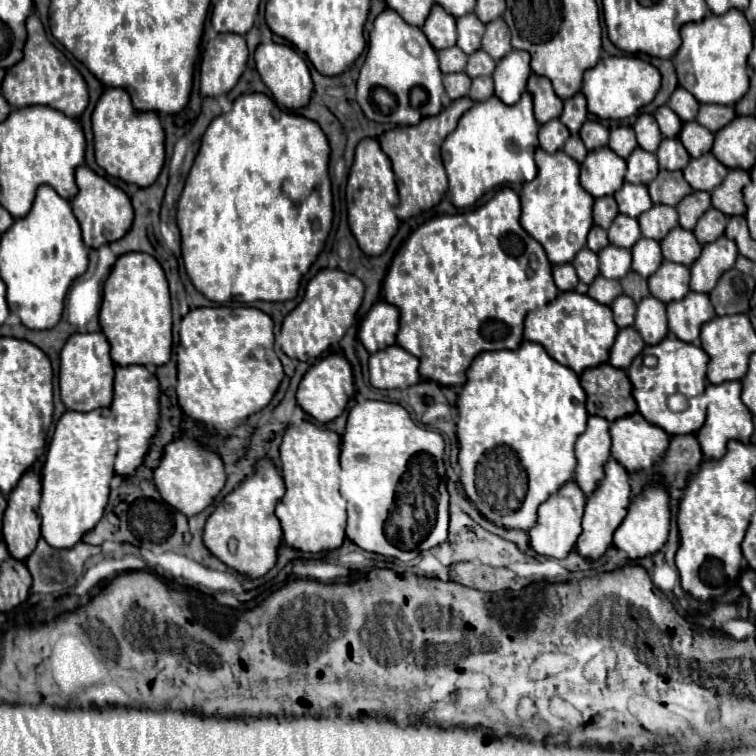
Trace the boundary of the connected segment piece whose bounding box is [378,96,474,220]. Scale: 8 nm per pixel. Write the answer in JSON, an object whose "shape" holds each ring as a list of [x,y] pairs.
{"shape":[[[468,96],[458,98],[448,108],[444,108],[438,116],[422,118],[416,126],[396,126],[378,138],[384,154],[390,158],[392,168],[394,168],[398,194],[400,194],[400,204],[396,206],[396,216],[400,220],[406,220],[414,214],[430,210],[444,196],[444,192],[448,188],[448,180],[446,180],[446,172],[444,172],[444,166],[440,160],[440,146],[442,146],[444,138],[456,128],[458,118],[468,108],[472,108],[472,104],[474,104],[472,98],[468,98]]]}

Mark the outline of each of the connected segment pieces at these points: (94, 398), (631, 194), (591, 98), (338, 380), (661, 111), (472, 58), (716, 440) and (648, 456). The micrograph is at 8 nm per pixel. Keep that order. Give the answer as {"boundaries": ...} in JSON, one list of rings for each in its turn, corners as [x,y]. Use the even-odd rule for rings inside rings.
{"boundaries":[[[[102,332],[72,334],[60,352],[60,396],[68,410],[90,412],[94,408],[110,406],[112,402],[112,382],[114,382],[114,362],[110,358],[110,344]]],[[[624,182],[618,192],[614,192],[614,198],[618,202],[618,208],[626,216],[640,216],[644,210],[652,208],[652,198],[648,194],[648,188],[644,184],[630,184]]],[[[606,56],[594,68],[584,72],[582,94],[588,100],[588,110],[604,120],[624,120],[636,114],[644,104],[652,102],[660,88],[660,72],[650,62],[638,56]]],[[[328,354],[324,358],[320,358],[314,366],[310,366],[310,370],[302,376],[298,392],[296,392],[296,400],[306,414],[310,414],[314,420],[326,424],[342,414],[342,410],[352,394],[354,394],[354,380],[352,380],[352,368],[350,368],[348,360],[340,354]]],[[[660,106],[656,112],[654,112],[654,118],[660,126],[660,132],[666,136],[666,138],[674,138],[678,132],[680,132],[680,126],[682,126],[682,120],[678,118],[678,114],[674,110],[670,110],[668,106]]],[[[476,50],[474,54],[468,56],[468,66],[466,66],[466,74],[470,78],[476,78],[476,76],[484,76],[484,74],[492,74],[496,68],[496,62],[492,60],[490,54],[486,54],[484,50]]],[[[738,380],[734,382],[722,382],[722,384],[708,384],[706,386],[706,400],[708,400],[708,414],[706,414],[706,422],[704,426],[696,432],[696,438],[700,442],[700,448],[704,450],[706,458],[722,458],[724,450],[726,450],[726,442],[728,440],[740,440],[740,442],[750,442],[752,436],[752,414],[750,410],[744,406],[744,402],[740,400],[740,392],[742,392],[742,384]]],[[[640,412],[618,418],[610,424],[612,456],[628,470],[646,470],[668,448],[670,436],[656,424],[650,424]]]]}

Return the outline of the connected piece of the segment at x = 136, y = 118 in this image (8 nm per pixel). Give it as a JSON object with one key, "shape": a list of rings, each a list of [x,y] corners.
{"shape":[[[106,88],[100,96],[94,112],[92,112],[92,130],[94,130],[94,148],[96,162],[106,174],[112,178],[120,178],[128,184],[136,184],[140,188],[154,184],[164,166],[164,130],[156,112],[140,112],[130,104],[128,92],[124,88]]]}

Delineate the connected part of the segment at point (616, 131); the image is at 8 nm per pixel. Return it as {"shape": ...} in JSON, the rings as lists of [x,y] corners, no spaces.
{"shape":[[[616,126],[610,130],[610,142],[608,148],[614,150],[620,158],[628,158],[628,154],[632,154],[632,150],[638,146],[634,130],[630,126]]]}

